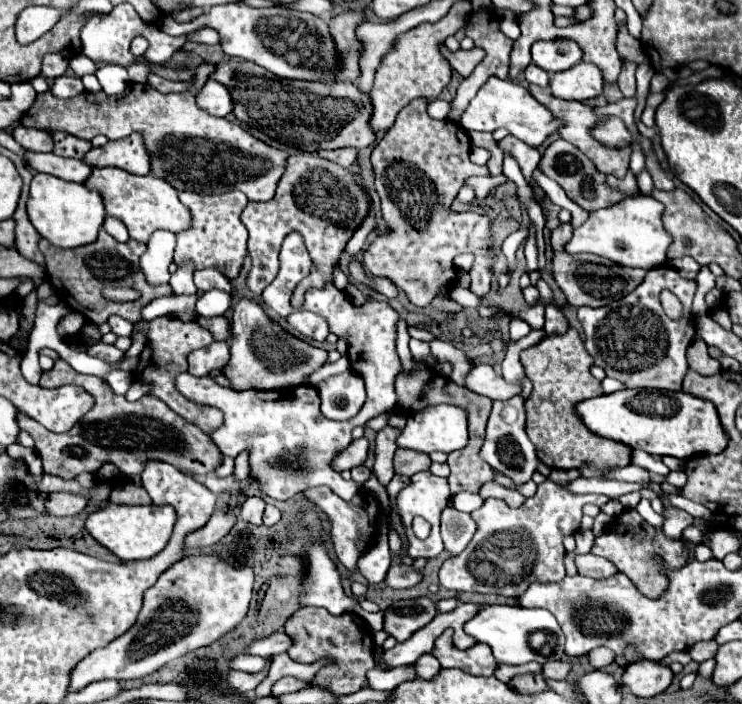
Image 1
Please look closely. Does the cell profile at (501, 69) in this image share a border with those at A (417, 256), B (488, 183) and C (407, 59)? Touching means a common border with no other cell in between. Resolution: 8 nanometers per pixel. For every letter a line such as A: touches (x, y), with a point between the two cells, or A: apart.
A: touches (453, 123)
B: apart
C: touches (466, 21)

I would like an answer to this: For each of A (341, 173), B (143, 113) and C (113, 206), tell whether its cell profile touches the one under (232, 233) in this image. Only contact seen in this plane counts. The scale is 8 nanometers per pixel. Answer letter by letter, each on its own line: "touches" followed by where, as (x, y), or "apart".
A: touches (245, 227)
B: touches (216, 194)
C: touches (190, 213)

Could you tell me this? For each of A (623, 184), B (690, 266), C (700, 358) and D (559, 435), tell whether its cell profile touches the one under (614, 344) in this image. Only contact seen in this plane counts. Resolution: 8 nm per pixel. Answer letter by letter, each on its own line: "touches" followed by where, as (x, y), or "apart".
A: apart
B: touches (679, 272)
C: touches (686, 352)
D: touches (588, 352)

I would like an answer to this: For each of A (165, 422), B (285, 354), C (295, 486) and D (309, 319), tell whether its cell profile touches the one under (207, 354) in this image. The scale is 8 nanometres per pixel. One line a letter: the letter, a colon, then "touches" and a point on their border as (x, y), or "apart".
A: apart
B: touches (229, 355)
C: touches (198, 376)
D: apart

